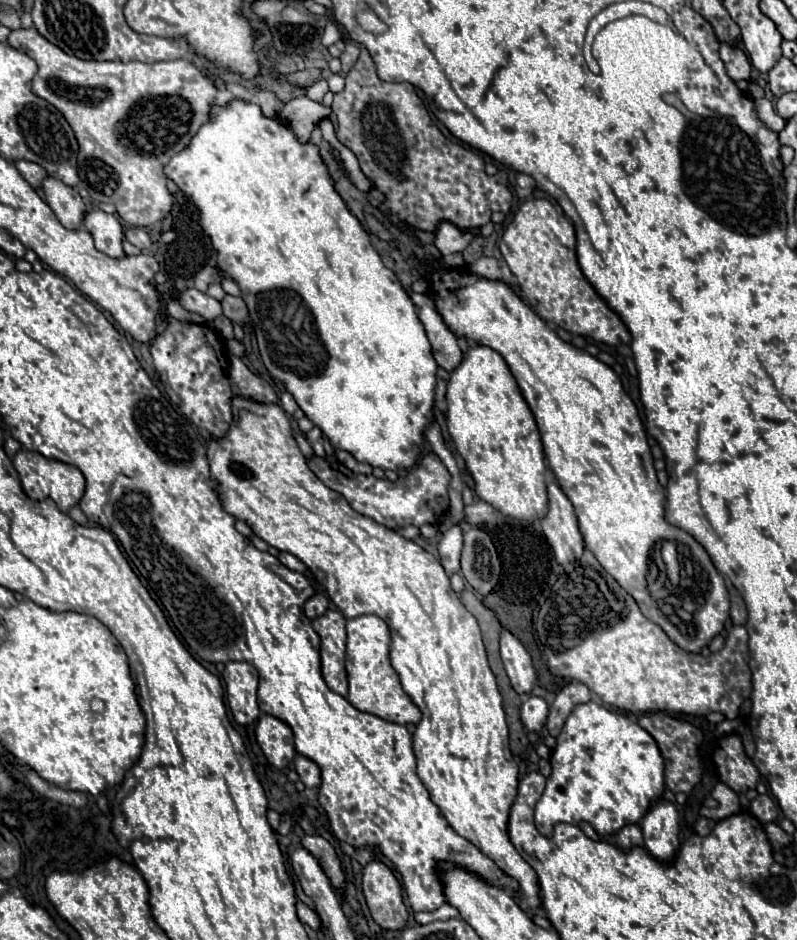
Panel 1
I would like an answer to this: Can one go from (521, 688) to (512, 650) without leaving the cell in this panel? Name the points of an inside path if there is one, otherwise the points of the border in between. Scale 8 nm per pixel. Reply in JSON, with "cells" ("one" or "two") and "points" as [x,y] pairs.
{"cells":"one","points":[[521,676]]}

